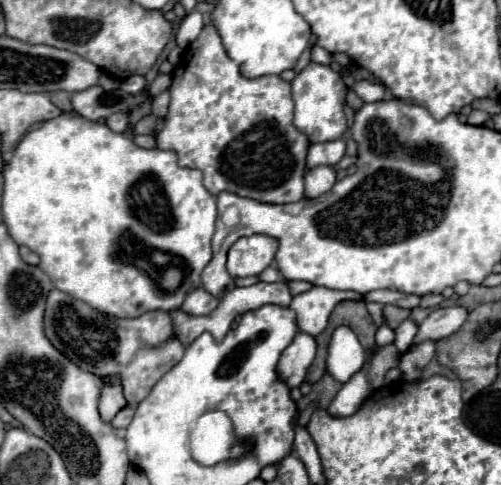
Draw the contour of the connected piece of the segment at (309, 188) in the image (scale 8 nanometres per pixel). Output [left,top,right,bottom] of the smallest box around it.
[304,166,336,198]

